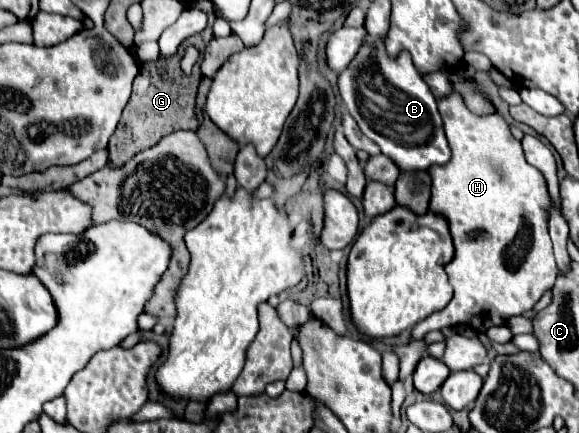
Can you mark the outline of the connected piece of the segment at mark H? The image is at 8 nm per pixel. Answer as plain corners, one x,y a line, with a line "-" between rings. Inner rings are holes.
451,94
439,100
439,112
453,156
449,164
429,168
433,178
429,208
447,216
451,226
455,258
445,266
445,272
449,276
449,284
453,286
453,298
443,310
433,312
411,330
413,340
421,340
431,330
453,326
467,326
479,334
487,332
491,326
503,326
509,318
531,310
543,292
553,288
557,278
551,238
547,232
547,212
551,206
549,192
541,172
527,164
521,142
513,138
509,124
499,114
471,114
459,94
-
485,320
489,320
489,326
483,326

